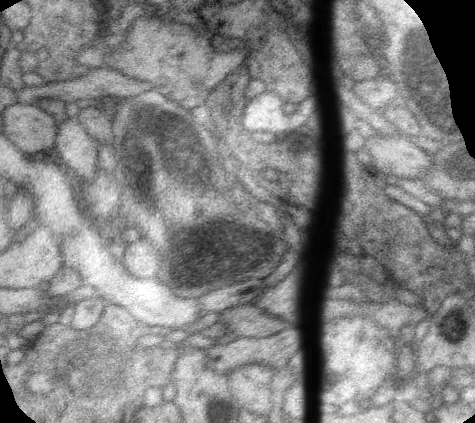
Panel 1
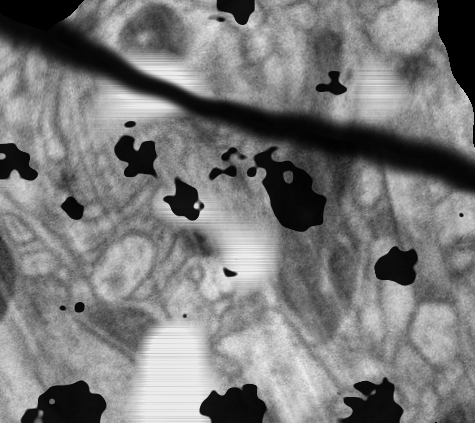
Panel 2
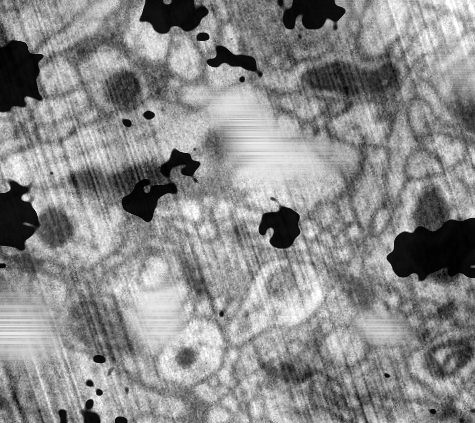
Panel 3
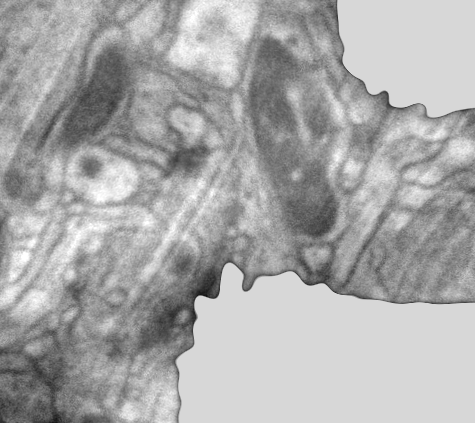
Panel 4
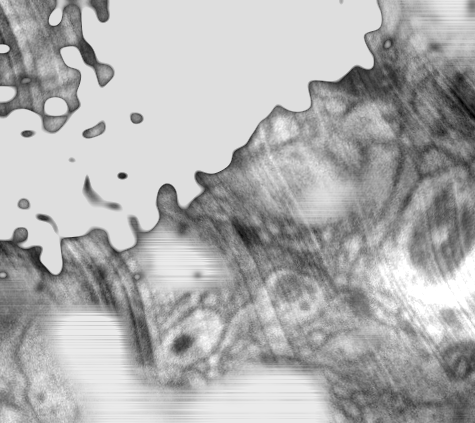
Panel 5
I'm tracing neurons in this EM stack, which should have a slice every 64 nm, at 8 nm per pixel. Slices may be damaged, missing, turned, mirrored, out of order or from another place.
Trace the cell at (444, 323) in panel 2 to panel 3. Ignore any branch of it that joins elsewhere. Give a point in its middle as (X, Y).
(58, 75)

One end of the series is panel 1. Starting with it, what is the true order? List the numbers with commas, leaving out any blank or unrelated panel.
1, 2, 4, 5, 3

